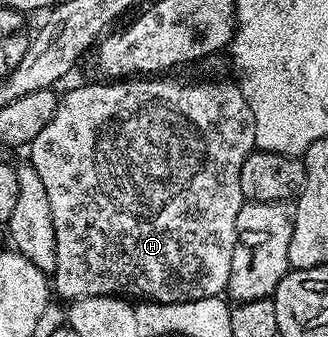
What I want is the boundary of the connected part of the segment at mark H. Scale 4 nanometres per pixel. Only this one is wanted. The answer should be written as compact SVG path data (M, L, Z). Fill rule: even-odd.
M132 77L127 81L100 81L76 87L59 96L54 117L30 145L30 166L42 177L46 197L50 197L50 213L56 238L56 270L54 291L67 301L116 295L133 301L181 303L202 297L223 296L230 277L230 257L234 257L236 222L246 202L242 193L242 161L256 147L254 113L246 105L239 86L232 83L183 83L172 77Z

